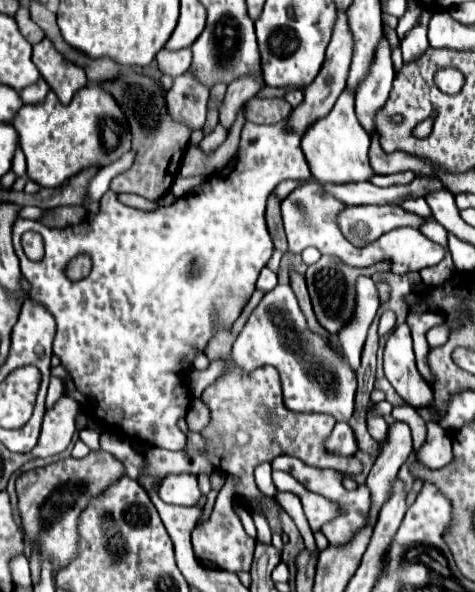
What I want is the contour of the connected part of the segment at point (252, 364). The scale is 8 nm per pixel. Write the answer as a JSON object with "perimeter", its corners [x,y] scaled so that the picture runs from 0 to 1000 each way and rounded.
{"perimeter":[[[583,480],[554,500],[545,517],[524,534],[512,561],[495,574],[482,608],[448,608],[436,625],[406,625],[398,632],[398,659],[406,669],[419,672],[440,649],[474,632],[482,611],[503,618],[512,628],[533,628],[541,618],[558,615],[579,618],[592,632],[600,686],[617,696],[684,696],[697,699],[709,713],[731,713],[743,703],[743,676],[752,655],[747,628],[735,628],[735,622],[718,615],[709,588],[705,595],[693,595],[693,588],[684,588],[684,581],[676,581],[676,574],[651,561],[642,534],[608,480]]]}

